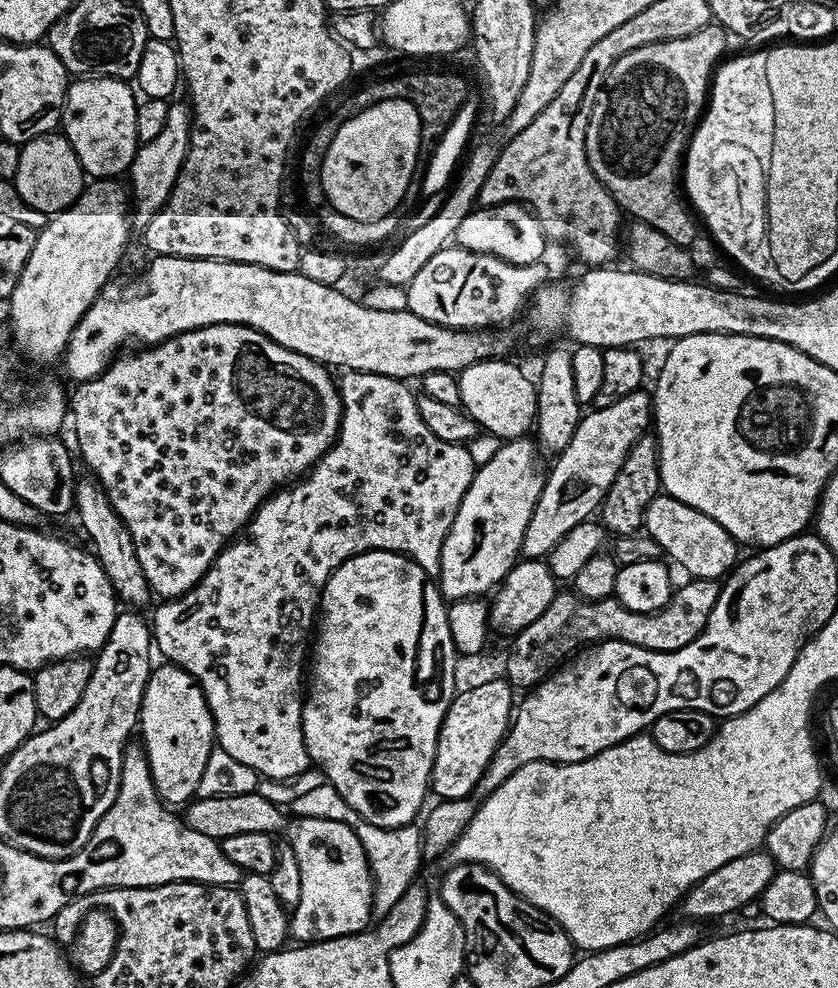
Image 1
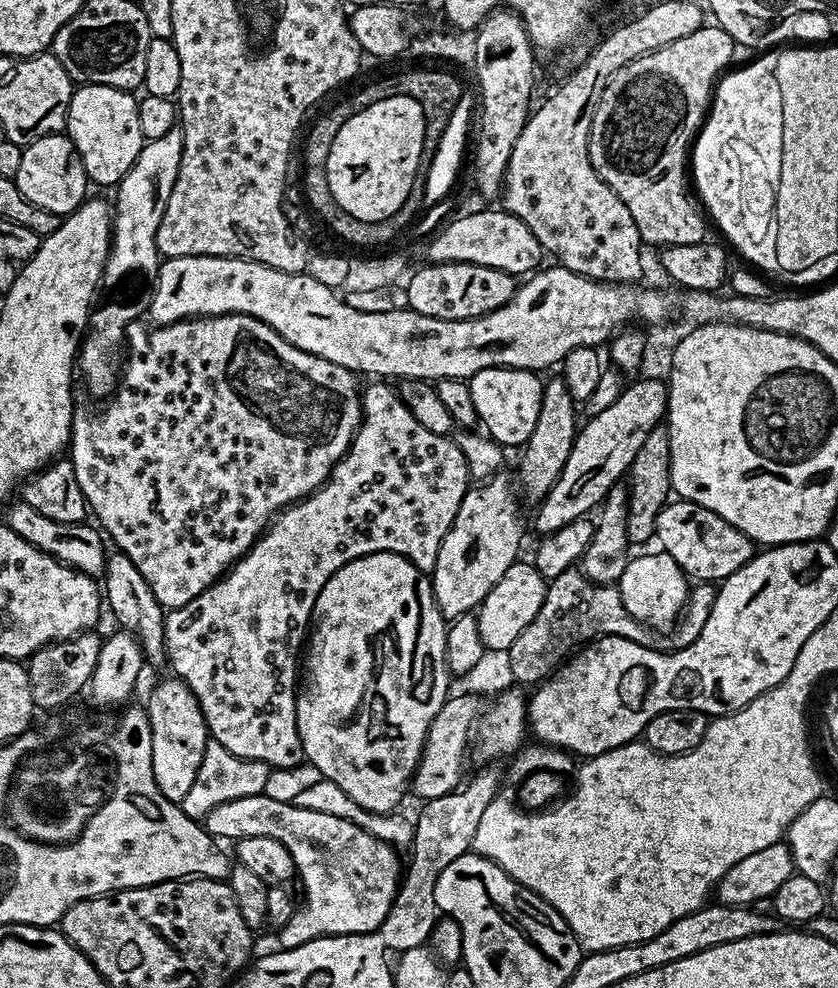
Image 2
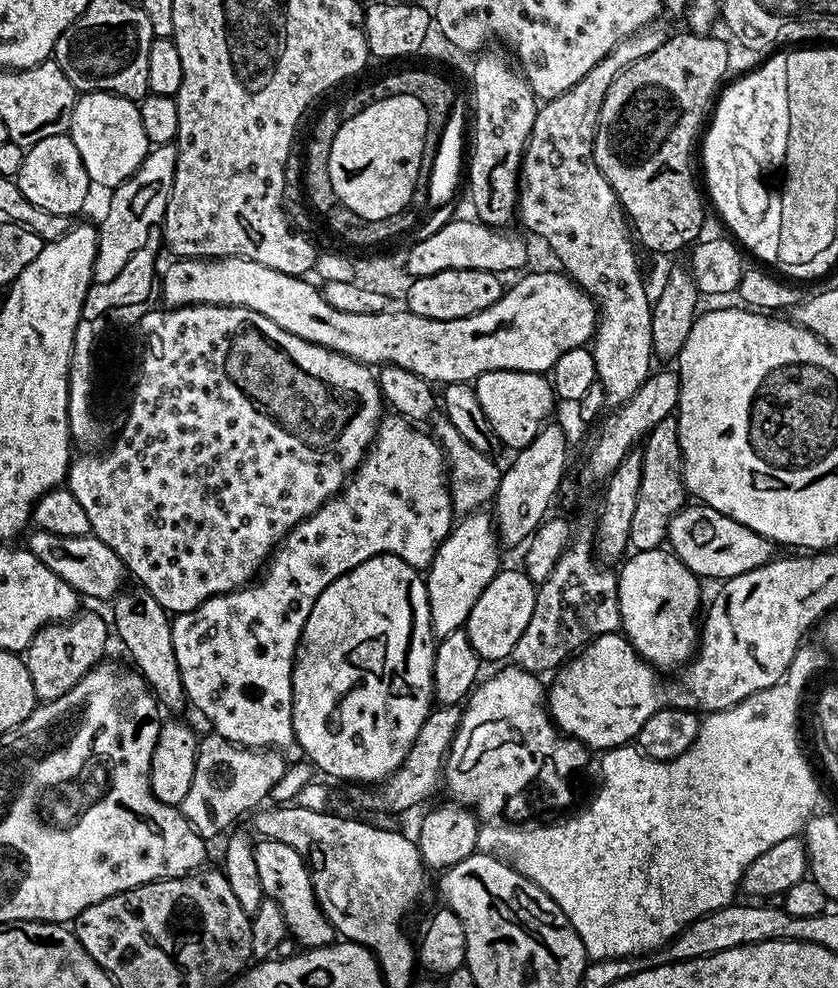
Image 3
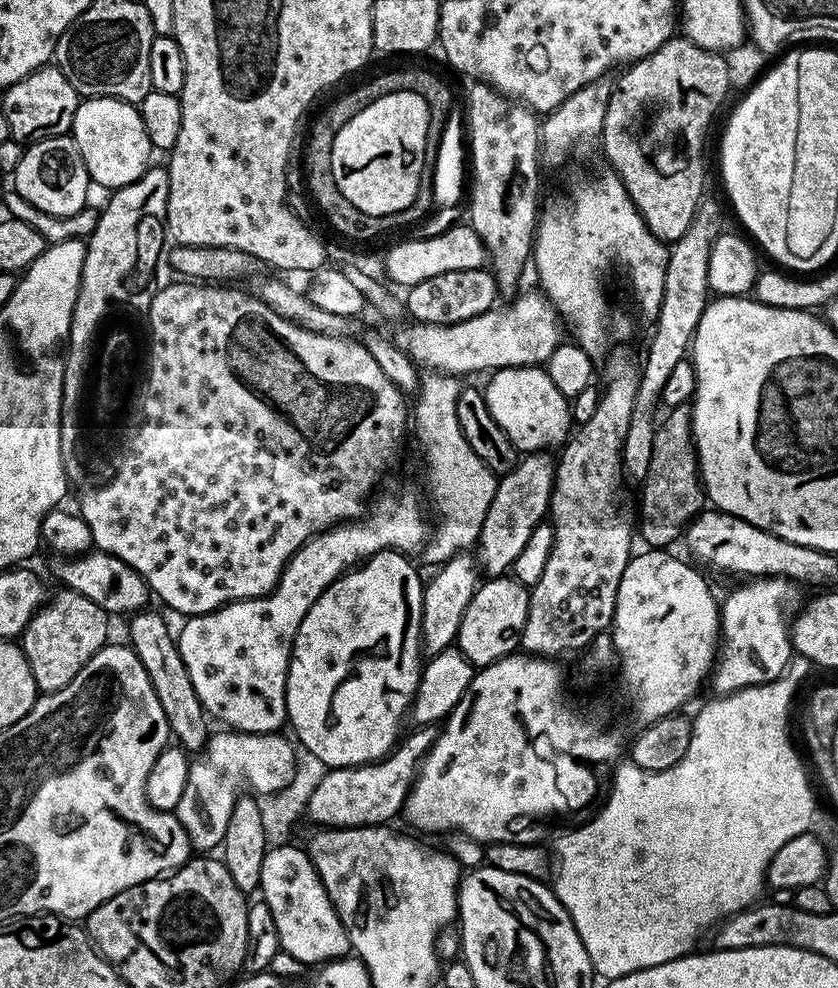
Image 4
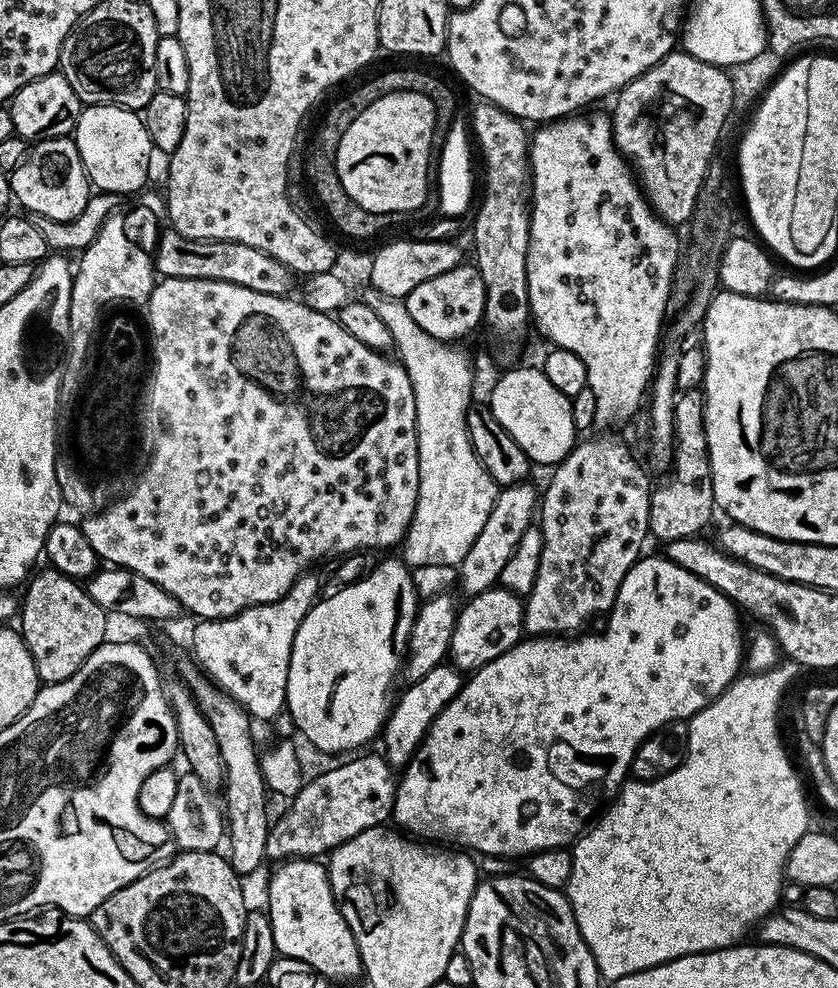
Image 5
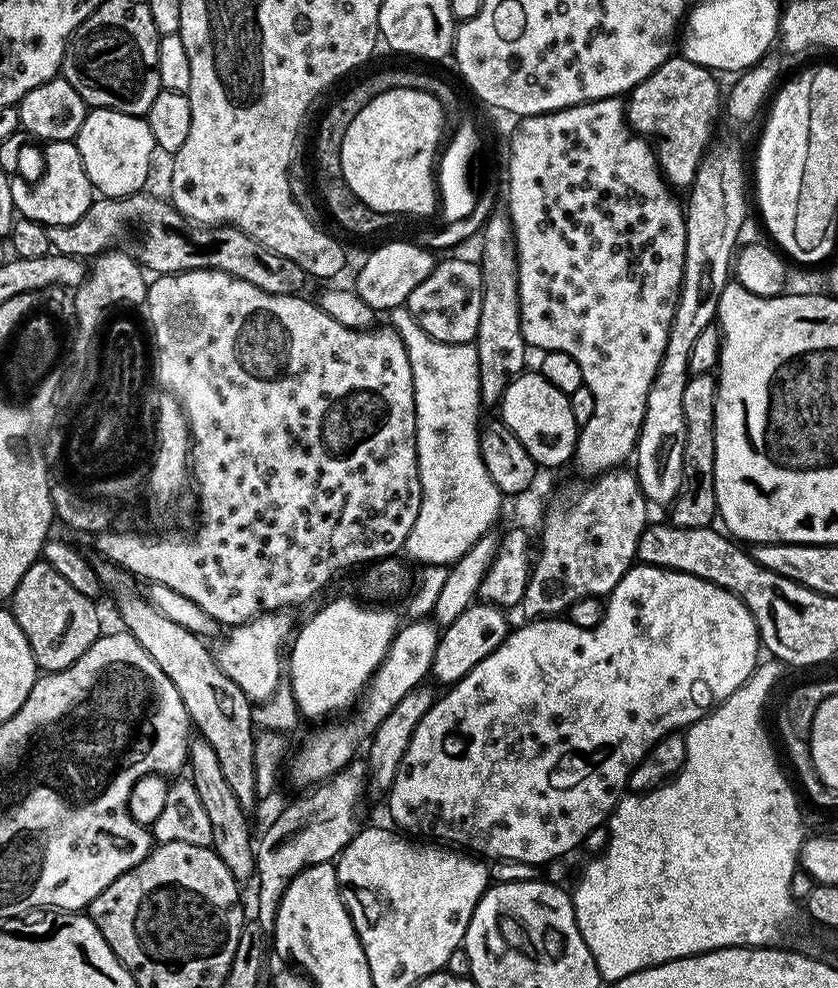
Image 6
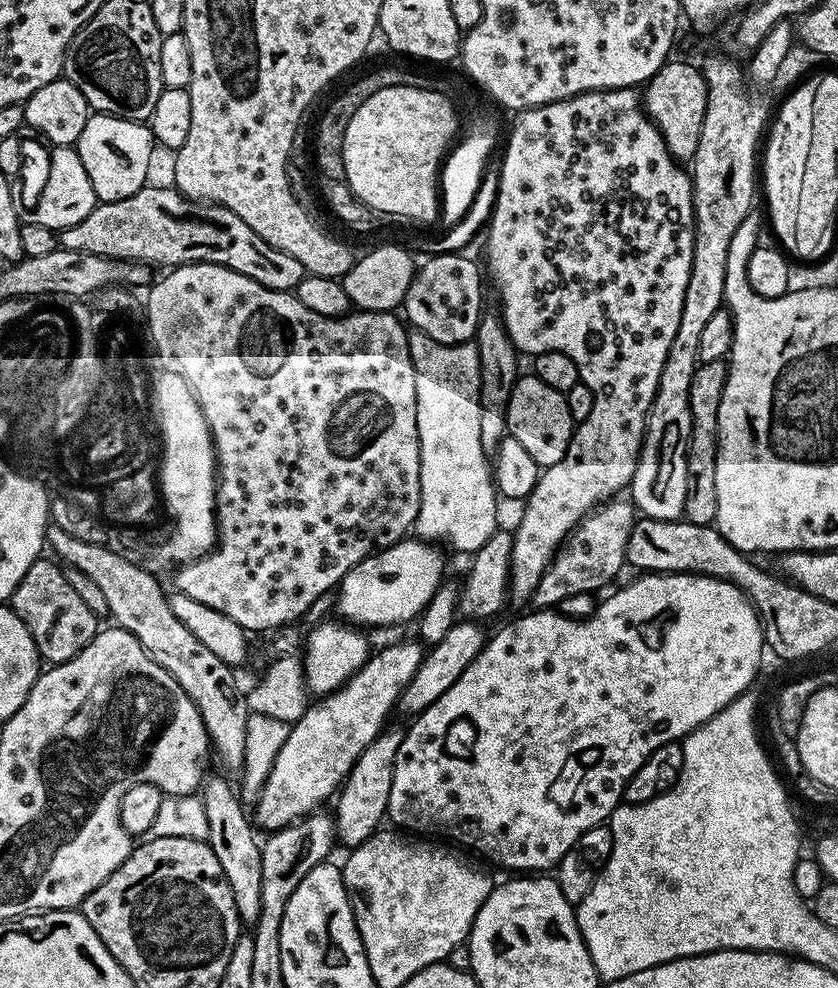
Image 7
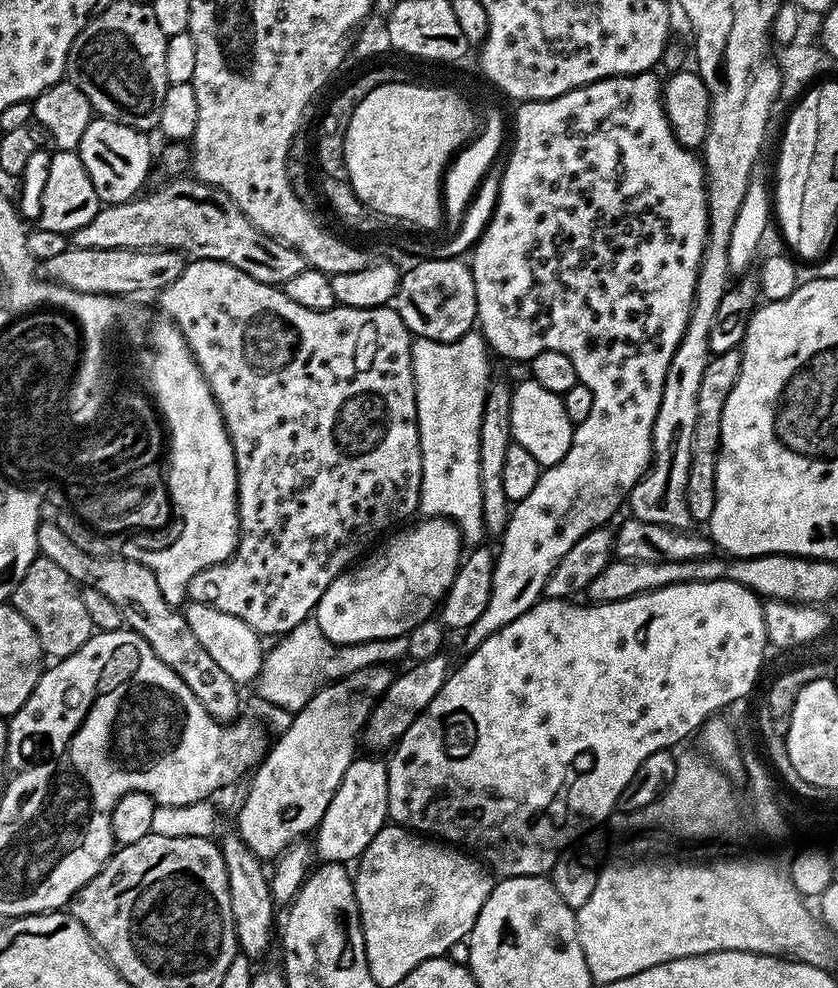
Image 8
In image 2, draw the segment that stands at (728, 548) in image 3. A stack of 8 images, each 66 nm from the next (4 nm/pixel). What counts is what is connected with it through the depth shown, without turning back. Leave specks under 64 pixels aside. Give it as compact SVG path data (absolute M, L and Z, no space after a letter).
M679 498L665 504L664 509L658 514L655 539L660 540L659 547L668 552L670 558L674 558L674 562L678 562L684 575L696 582L722 582L730 574L738 571L754 555L754 542L749 536L730 526L730 522L718 518L714 510L706 510L694 502Z

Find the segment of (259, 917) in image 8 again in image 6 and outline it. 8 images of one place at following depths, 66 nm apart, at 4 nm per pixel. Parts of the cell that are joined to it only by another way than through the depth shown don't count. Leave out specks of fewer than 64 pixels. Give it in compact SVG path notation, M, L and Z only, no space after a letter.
M192 738L188 742L187 771L194 790L198 790L198 798L202 798L202 810L206 810L206 818L210 818L212 843L210 847L226 862L230 874L234 874L237 882L251 881L256 870L256 850L254 847L254 834L248 830L248 822L244 818L246 810L234 798L234 790L226 783L222 774L222 765L218 763L218 754L214 754L210 742L201 738Z

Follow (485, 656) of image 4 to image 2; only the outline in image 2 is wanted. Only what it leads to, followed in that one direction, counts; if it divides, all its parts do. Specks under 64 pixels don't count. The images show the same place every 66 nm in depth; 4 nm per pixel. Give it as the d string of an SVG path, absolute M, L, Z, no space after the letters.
M517 562L510 566L510 570L506 570L506 574L502 574L494 590L486 594L486 598L474 613L478 622L478 634L482 634L482 642L489 653L507 653L514 638L518 638L518 634L522 634L522 630L526 630L526 626L534 622L534 614L542 610L547 589L544 575L537 570L535 563Z

